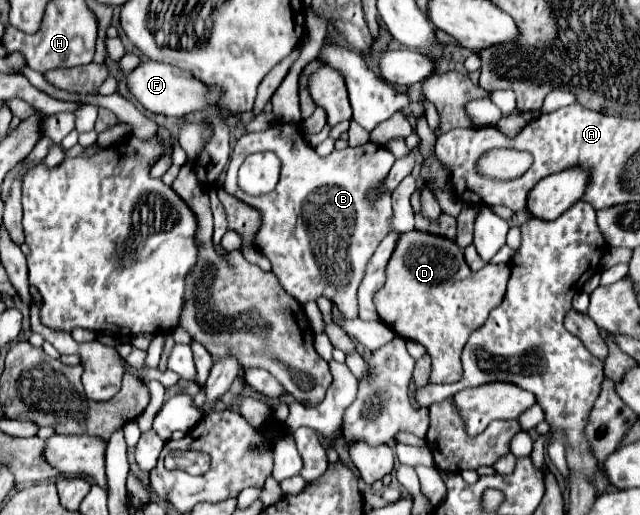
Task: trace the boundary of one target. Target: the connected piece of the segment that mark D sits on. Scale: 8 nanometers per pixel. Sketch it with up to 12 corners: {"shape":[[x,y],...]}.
{"shape":[[400,233],[374,305],[426,347],[432,383],[462,377],[470,333],[510,265],[472,271],[454,239]]}

